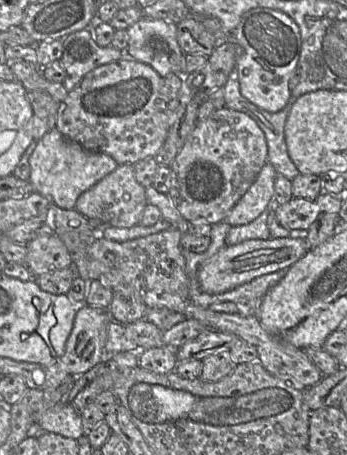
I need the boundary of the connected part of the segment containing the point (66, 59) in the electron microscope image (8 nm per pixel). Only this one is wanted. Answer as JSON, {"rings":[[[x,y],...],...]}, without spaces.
{"rings":[[[91,27],[68,34],[62,42],[64,52],[61,62],[66,70],[63,84],[69,92],[76,88],[92,70],[126,55],[126,52],[112,45],[99,46]]]}

